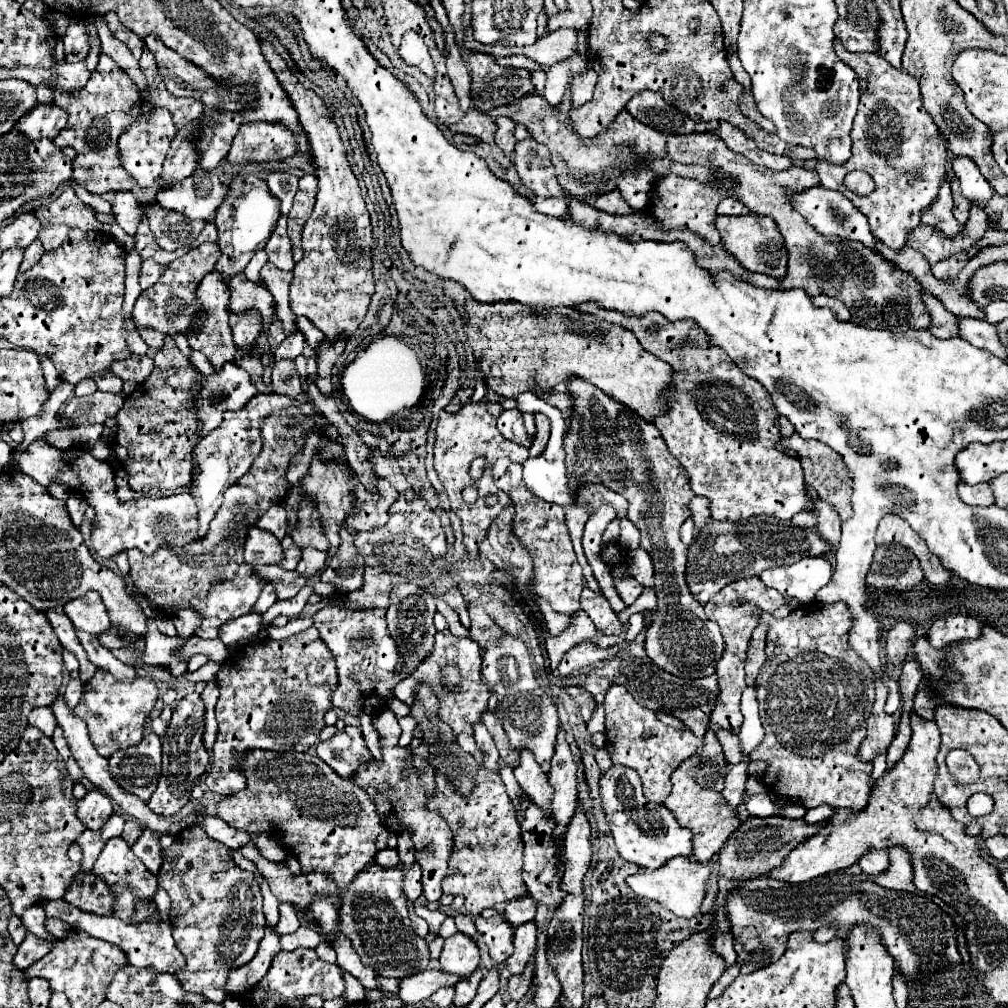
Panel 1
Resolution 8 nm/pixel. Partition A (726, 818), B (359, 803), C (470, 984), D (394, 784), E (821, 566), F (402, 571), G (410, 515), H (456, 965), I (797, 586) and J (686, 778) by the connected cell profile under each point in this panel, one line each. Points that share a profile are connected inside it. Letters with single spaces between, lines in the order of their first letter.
A J
B
C
D
E I
F G
H

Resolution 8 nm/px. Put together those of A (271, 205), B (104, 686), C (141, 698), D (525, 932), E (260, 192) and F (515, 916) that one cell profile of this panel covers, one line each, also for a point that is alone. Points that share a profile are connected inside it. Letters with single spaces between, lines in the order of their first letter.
A E
B C
D
F

